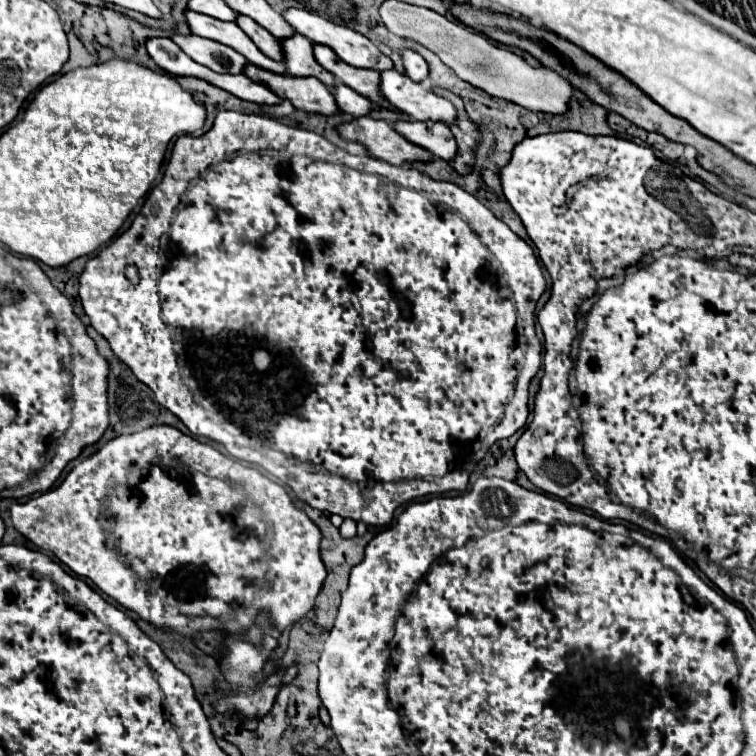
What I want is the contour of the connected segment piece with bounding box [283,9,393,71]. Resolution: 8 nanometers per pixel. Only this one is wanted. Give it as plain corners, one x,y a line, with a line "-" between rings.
287,9
287,11
283,13
283,17
287,19
287,23
289,23
297,33
301,33
301,35
307,37
307,39
311,39
313,43
327,45
329,49
335,51
335,55
337,55
341,61
345,61
345,63
349,63
349,65
353,65
353,67
375,69
375,71
393,69
393,61
391,61
387,55
383,55
365,35
357,33
355,29
351,29
351,27
347,27
347,25
335,25
335,23
331,23
331,21
327,21
327,19
323,19
323,17
315,15
315,13
303,11
303,9

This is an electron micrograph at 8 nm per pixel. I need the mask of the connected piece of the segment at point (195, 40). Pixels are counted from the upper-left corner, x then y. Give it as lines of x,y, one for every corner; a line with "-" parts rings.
173,33
171,39
197,63
209,67
215,73
229,73
229,75
239,75
243,73
245,65
249,65
249,61
245,61
245,57
241,53
237,53
235,49
221,45
217,41
209,41
205,37
185,37
179,33

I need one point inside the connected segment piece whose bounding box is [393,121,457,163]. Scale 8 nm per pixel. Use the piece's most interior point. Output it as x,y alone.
435,137

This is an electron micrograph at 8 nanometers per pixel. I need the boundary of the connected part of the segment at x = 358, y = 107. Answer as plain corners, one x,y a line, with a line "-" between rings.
337,83
333,95
335,95
335,99
337,99
337,105
339,105
345,113
349,113
351,117
367,117
367,115
375,109
375,105
373,105
369,99
361,97
359,93
355,93
353,89
349,89
349,87
343,85
343,83

